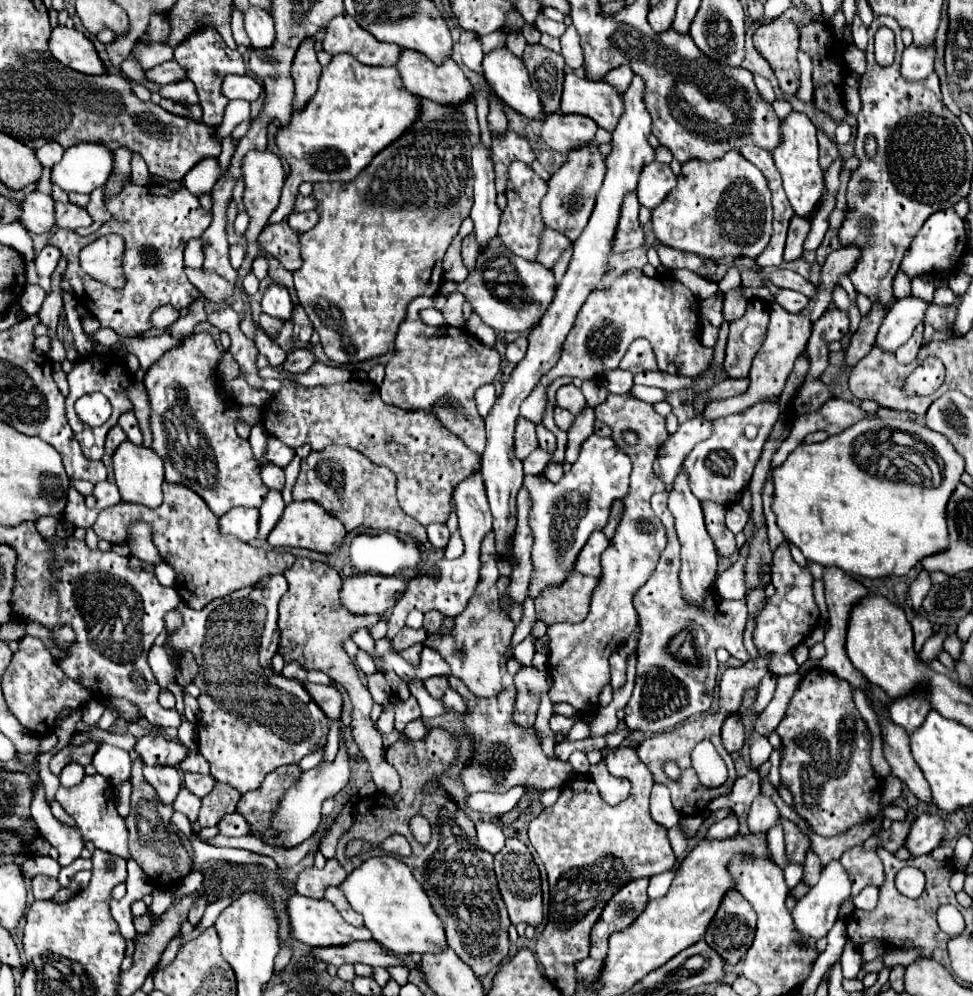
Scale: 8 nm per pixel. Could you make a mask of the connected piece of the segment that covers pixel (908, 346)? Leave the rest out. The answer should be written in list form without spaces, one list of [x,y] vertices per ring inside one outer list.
[[[919,324],[919,326],[915,328],[913,336],[911,336],[901,348],[897,348],[895,356],[897,356],[897,360],[899,360],[901,364],[909,364],[909,362],[915,360],[919,348],[921,348],[921,338],[923,338],[923,324]]]

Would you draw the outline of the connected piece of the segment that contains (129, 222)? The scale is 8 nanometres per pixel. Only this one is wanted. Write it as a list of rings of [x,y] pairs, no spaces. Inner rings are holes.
[[[127,184],[121,194],[107,200],[107,210],[113,214],[95,234],[83,238],[71,230],[57,230],[51,234],[49,244],[57,246],[61,254],[69,260],[63,280],[67,280],[81,304],[89,306],[89,314],[101,322],[103,328],[115,330],[123,338],[135,338],[151,330],[151,314],[155,308],[171,304],[177,310],[193,304],[199,298],[197,288],[187,280],[183,266],[183,250],[187,240],[199,238],[205,228],[211,224],[211,212],[203,210],[197,196],[185,188],[179,192],[169,192],[163,186],[135,186]],[[103,234],[119,234],[125,240],[125,262],[123,270],[127,274],[127,284],[123,290],[113,290],[105,284],[99,284],[89,274],[81,270],[79,264],[73,264],[79,258],[83,246],[91,244]]]

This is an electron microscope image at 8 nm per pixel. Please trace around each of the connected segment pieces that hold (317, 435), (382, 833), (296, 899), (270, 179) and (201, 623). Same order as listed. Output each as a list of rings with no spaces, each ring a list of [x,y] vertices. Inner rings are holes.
[[[349,380],[315,388],[285,382],[281,392],[261,408],[261,416],[267,434],[277,436],[289,448],[309,444],[319,452],[333,444],[349,446],[371,462],[391,468],[397,474],[401,508],[423,526],[433,522],[445,524],[453,488],[481,468],[481,454],[469,450],[461,438],[445,430],[433,412],[389,406],[381,400],[373,382]]]
[[[441,726],[431,728],[427,740],[419,742],[395,742],[387,752],[385,760],[395,766],[395,770],[401,776],[401,788],[393,796],[385,796],[385,792],[375,792],[371,796],[359,798],[353,806],[353,824],[341,836],[337,844],[335,858],[345,868],[345,872],[353,872],[363,860],[373,856],[383,856],[385,852],[379,848],[379,844],[391,836],[391,834],[405,834],[409,840],[413,854],[403,858],[403,862],[411,868],[417,882],[423,884],[433,910],[443,922],[447,944],[455,950],[455,954],[471,966],[471,970],[483,978],[489,970],[497,968],[503,958],[507,958],[509,950],[509,916],[507,908],[501,900],[495,872],[493,872],[493,856],[479,848],[475,838],[475,826],[471,818],[445,794],[439,794],[435,790],[425,790],[427,782],[437,782],[447,768],[457,760],[459,744],[457,744],[457,730],[447,730]],[[421,814],[431,824],[431,840],[429,844],[419,844],[411,830],[409,820]],[[353,838],[363,838],[373,844],[373,850],[367,854],[361,854],[359,858],[345,858],[345,846]]]
[[[295,894],[289,898],[287,906],[289,906],[289,916],[291,916],[293,936],[301,940],[303,944],[309,944],[313,948],[325,948],[325,946],[345,946],[355,940],[371,940],[371,932],[365,926],[355,928],[347,924],[341,918],[341,914],[333,908],[333,904],[329,904],[329,900],[313,900],[313,898]]]
[[[253,150],[253,152],[247,152],[243,162],[241,162],[241,168],[243,168],[243,180],[245,180],[245,194],[243,194],[243,202],[245,202],[245,208],[249,212],[249,228],[247,228],[247,234],[245,234],[248,242],[246,249],[246,256],[242,263],[242,266],[238,270],[238,275],[243,279],[250,271],[251,264],[256,258],[259,246],[257,242],[257,236],[259,232],[263,230],[263,226],[267,224],[267,218],[271,216],[271,212],[277,208],[279,204],[279,198],[281,198],[281,188],[285,184],[285,170],[283,170],[283,164],[279,160],[279,156],[275,156],[273,152],[269,150]]]
[[[269,576],[261,580],[257,586],[235,590],[223,598],[213,600],[203,610],[191,610],[183,602],[179,604],[179,612],[183,614],[183,626],[171,636],[169,646],[183,652],[193,652],[199,674],[195,684],[201,688],[199,706],[201,720],[197,724],[199,734],[199,754],[209,762],[211,776],[231,784],[241,794],[255,790],[261,786],[265,776],[279,766],[297,764],[303,756],[317,752],[327,744],[329,718],[319,710],[319,706],[311,700],[303,684],[295,680],[287,680],[281,674],[275,674],[271,666],[261,666],[261,654],[275,654],[279,644],[279,628],[277,628],[277,604],[281,596],[287,592],[285,576]]]

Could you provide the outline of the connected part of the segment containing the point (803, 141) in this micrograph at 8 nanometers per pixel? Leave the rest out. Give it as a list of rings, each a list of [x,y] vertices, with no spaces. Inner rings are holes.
[[[791,112],[783,122],[781,122],[781,132],[783,132],[783,142],[773,150],[775,166],[781,172],[783,178],[783,188],[785,194],[795,210],[797,216],[811,216],[823,196],[823,170],[817,162],[817,128],[815,124],[801,112]]]

